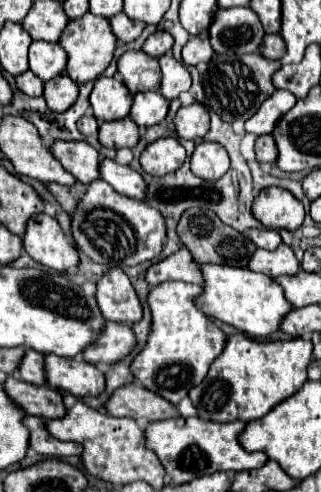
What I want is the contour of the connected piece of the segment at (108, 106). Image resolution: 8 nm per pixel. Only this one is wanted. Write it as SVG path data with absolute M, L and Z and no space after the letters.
M100 76L94 82L94 90L90 94L90 106L100 122L126 118L130 112L130 104L132 104L132 94L124 86L124 82L118 80L116 76L114 78Z

